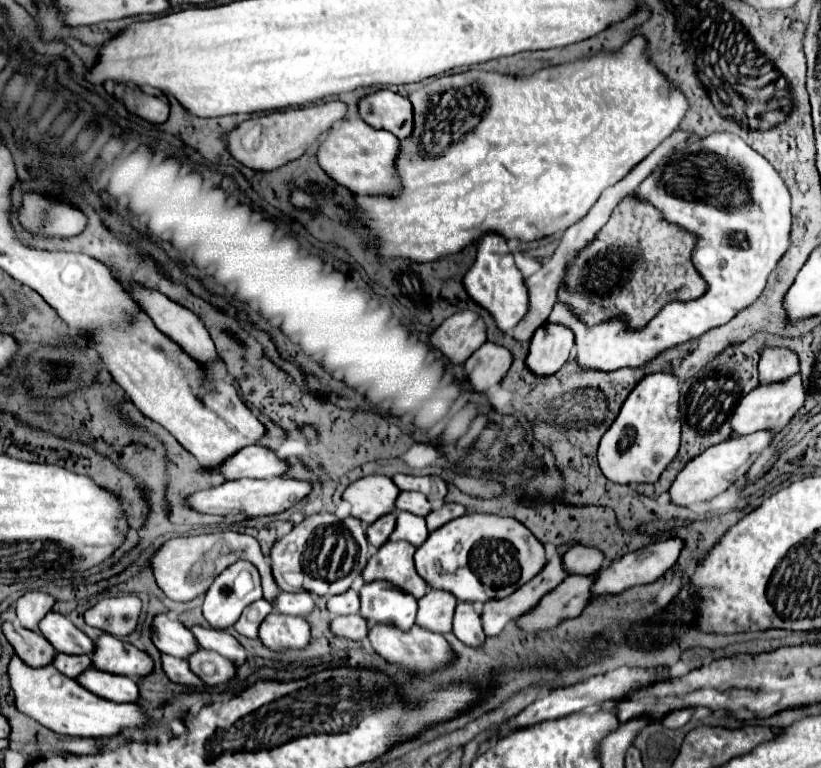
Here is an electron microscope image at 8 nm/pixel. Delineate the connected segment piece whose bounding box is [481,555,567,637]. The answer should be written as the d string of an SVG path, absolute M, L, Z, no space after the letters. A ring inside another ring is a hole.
M555 555L547 561L547 565L541 569L539 575L535 575L527 585L519 587L513 595L505 599L495 599L487 601L481 611L481 621L483 621L483 633L487 637L495 637L501 633L501 629L529 611L537 601L549 593L553 587L557 587L567 573L561 567L561 557Z

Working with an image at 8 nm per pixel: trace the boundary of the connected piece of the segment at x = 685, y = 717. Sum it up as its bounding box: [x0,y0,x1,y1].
[657,707,693,729]

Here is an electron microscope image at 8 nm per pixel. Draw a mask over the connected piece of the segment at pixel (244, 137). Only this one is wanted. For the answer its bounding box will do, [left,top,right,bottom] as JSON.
[227,101,347,171]

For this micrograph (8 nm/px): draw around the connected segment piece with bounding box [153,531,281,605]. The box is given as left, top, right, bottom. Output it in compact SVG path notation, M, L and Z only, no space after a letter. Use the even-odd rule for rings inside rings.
M223 531L223 533L211 533L211 535L195 535L195 537L177 537L169 539L155 555L153 555L153 573L157 579L157 585L163 589L163 593L173 601L191 601L197 595L205 593L213 579L227 569L229 565L247 559L259 569L261 585L263 585L263 599L273 605L273 601L279 597L281 589L273 581L271 567L267 565L259 541L251 535L235 533L235 531Z

